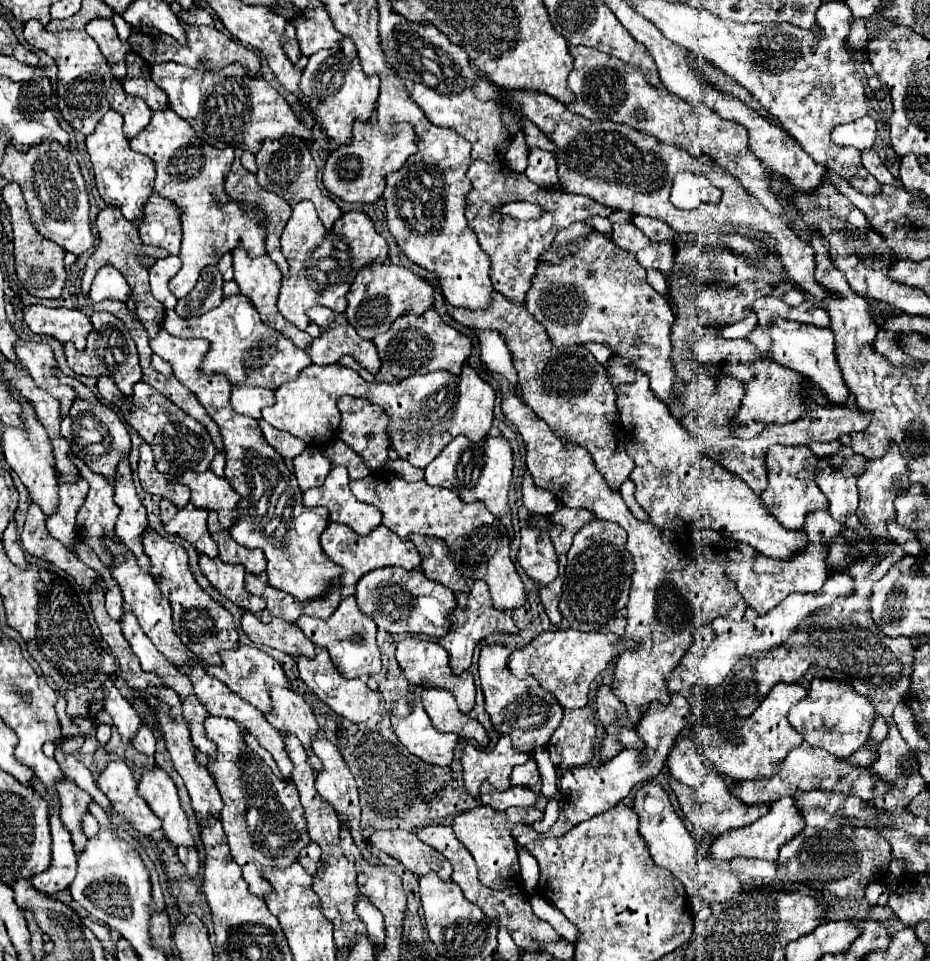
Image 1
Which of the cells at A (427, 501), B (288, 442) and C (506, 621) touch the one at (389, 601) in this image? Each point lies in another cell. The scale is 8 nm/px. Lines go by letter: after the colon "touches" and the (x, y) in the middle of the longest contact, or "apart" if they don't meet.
A: apart
B: apart
C: touches (451, 615)

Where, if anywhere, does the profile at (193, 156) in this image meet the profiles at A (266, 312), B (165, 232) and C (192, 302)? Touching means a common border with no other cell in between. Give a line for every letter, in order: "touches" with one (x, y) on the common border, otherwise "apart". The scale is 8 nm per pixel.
A: touches (247, 252)
B: touches (179, 218)
C: touches (197, 279)

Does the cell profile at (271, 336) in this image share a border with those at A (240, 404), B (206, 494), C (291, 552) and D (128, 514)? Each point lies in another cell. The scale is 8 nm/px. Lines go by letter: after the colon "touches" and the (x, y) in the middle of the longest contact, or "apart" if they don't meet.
A: touches (253, 385)
B: apart
C: touches (205, 354)
D: apart

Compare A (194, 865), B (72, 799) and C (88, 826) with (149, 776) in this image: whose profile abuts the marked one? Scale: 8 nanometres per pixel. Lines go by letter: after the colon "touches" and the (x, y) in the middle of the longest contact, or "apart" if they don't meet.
A: touches (187, 847)
B: apart
C: apart

